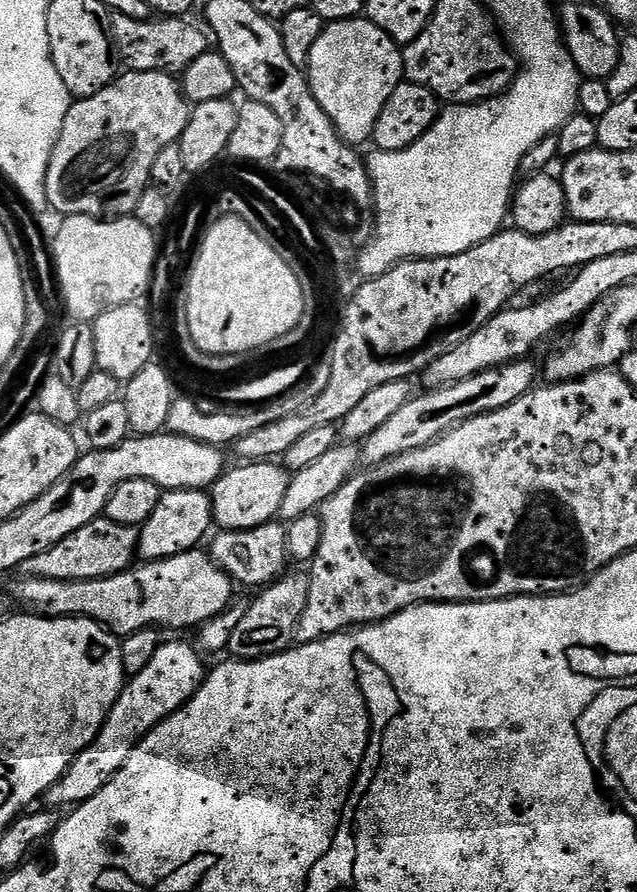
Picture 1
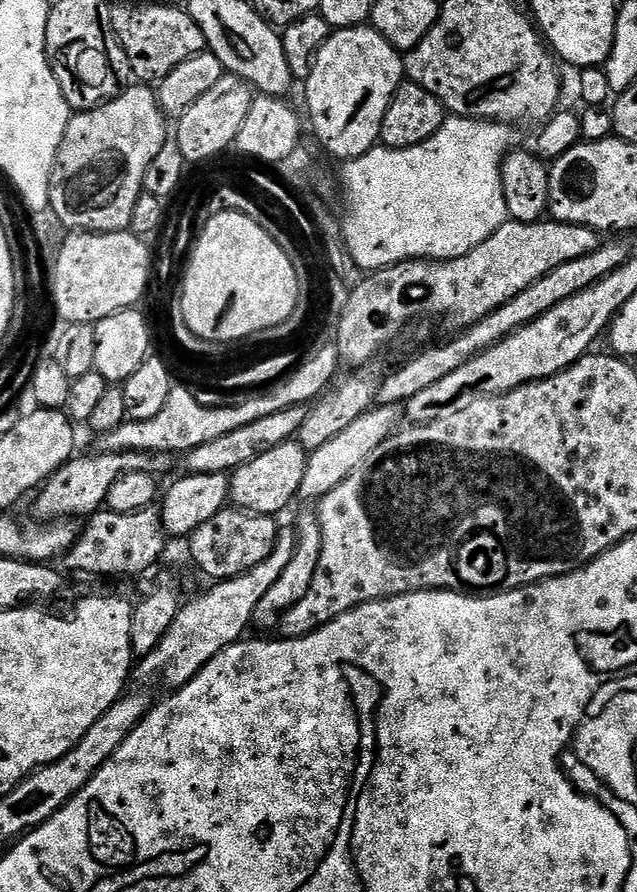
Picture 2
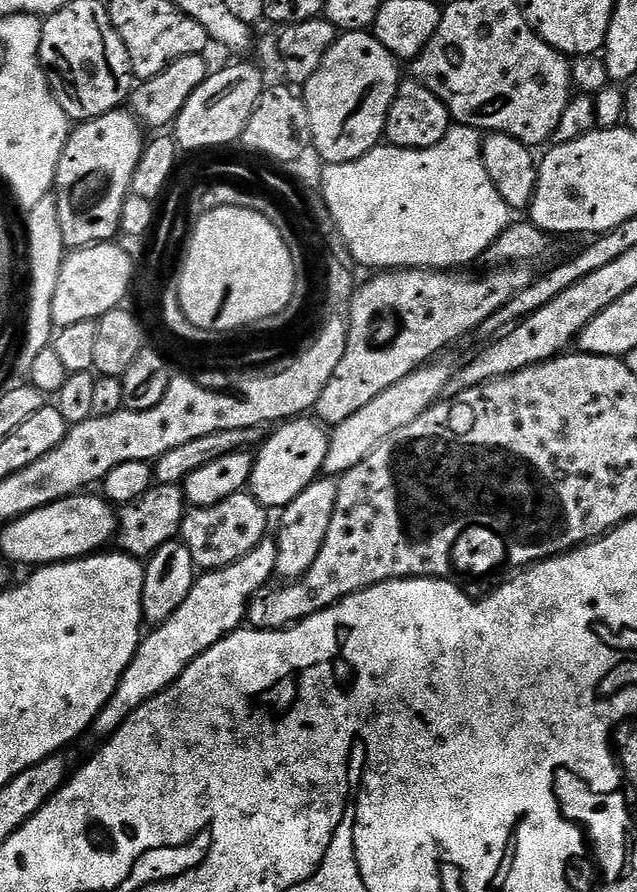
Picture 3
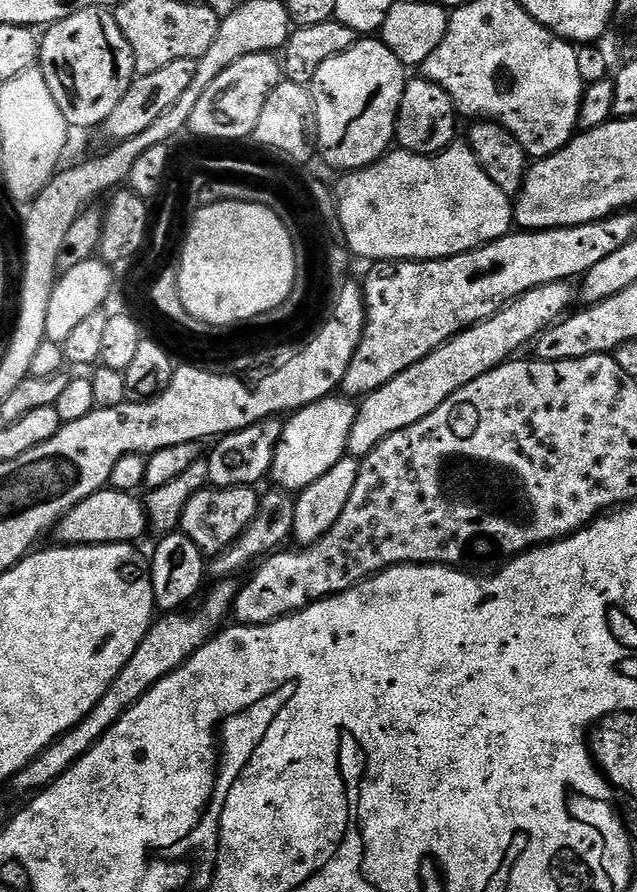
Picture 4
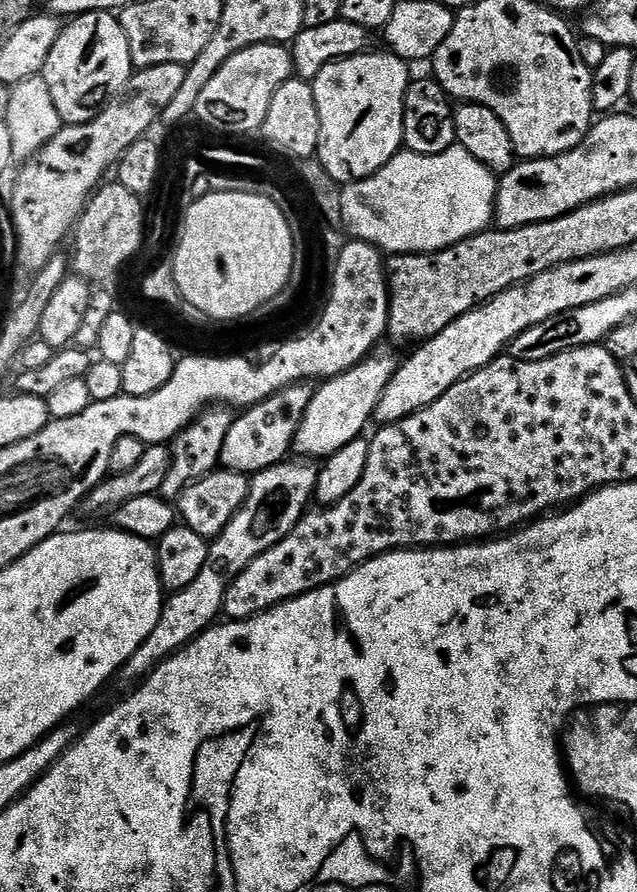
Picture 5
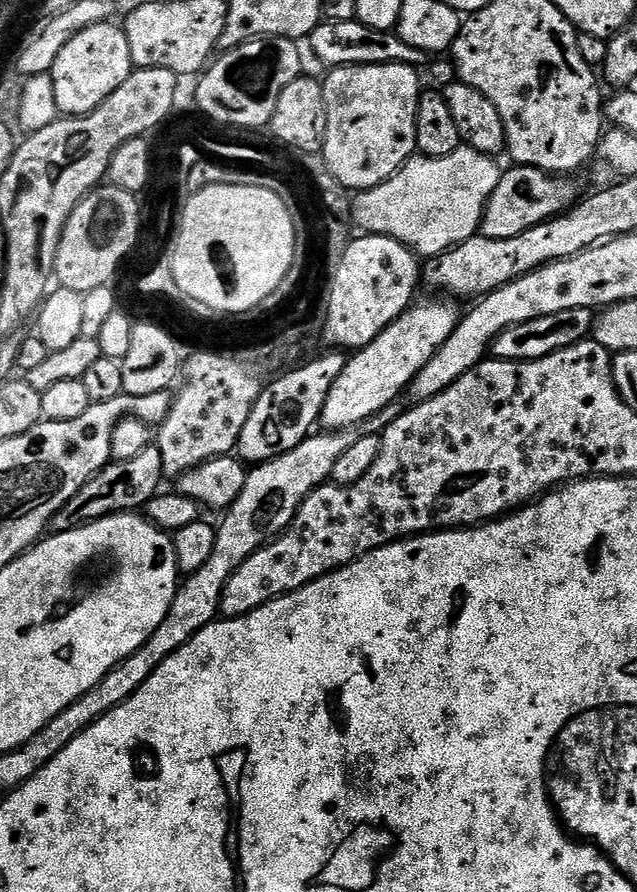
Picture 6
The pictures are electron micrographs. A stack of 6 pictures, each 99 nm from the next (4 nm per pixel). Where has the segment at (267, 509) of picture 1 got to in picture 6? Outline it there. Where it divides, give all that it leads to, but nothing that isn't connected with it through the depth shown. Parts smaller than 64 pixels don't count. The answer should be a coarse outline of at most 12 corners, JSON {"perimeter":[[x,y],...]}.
{"perimeter":[[454,305],[409,308],[347,357],[319,423],[339,430],[405,395],[454,334]]}

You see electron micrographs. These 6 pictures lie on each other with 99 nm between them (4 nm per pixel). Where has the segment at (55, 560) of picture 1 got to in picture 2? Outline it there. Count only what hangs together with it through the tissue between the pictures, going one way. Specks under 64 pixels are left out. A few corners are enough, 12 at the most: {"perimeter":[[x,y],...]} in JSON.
{"perimeter":[[159,507],[87,517],[62,564],[140,576],[170,543]]}

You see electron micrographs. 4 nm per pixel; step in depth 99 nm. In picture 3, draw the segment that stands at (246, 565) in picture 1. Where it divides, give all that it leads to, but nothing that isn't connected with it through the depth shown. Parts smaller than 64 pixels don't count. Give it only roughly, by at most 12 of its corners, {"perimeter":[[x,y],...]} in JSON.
{"perimeter":[[251,491],[189,507],[179,539],[197,569],[246,558],[269,535]]}

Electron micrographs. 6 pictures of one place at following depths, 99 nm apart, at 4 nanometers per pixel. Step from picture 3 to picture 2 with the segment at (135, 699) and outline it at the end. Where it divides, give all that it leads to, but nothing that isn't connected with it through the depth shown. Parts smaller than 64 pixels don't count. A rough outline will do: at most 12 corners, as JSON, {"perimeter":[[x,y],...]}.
{"perimeter":[[295,527],[241,576],[213,583],[180,612],[140,680],[190,683],[252,624],[294,558]]}

